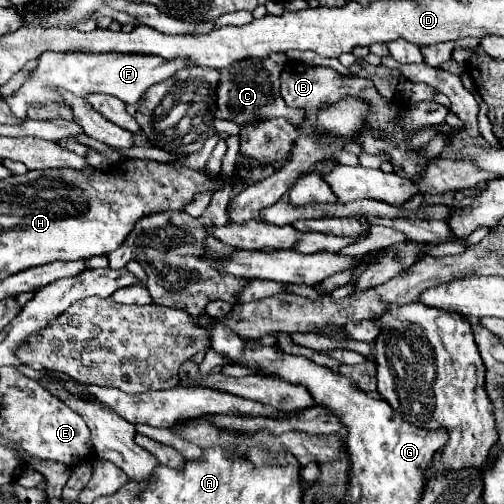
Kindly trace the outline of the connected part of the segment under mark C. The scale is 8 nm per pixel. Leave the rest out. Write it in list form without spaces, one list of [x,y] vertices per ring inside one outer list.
[[[270,54],[268,58],[244,58],[244,62],[234,62],[232,66],[218,70],[220,82],[216,90],[216,118],[234,120],[240,126],[252,120],[282,116],[294,126],[302,126],[304,110],[292,110],[284,104],[280,96],[280,72],[286,64],[286,54]]]

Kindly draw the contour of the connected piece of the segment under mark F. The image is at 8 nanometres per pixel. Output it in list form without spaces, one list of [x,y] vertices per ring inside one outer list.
[[[46,52],[40,56],[40,64],[34,74],[26,80],[26,84],[20,88],[18,94],[8,98],[10,110],[18,118],[26,118],[28,104],[46,104],[46,102],[60,102],[60,96],[56,90],[68,90],[80,98],[86,98],[88,94],[102,92],[112,94],[120,98],[124,104],[136,104],[144,90],[150,86],[164,82],[172,78],[178,70],[192,66],[192,62],[180,62],[180,58],[174,58],[172,62],[164,58],[156,58],[156,54],[52,54]]]

